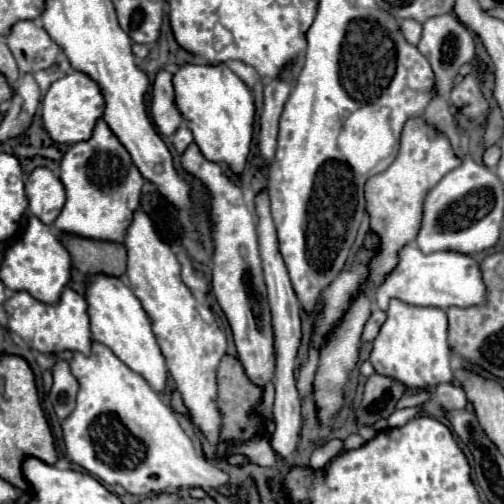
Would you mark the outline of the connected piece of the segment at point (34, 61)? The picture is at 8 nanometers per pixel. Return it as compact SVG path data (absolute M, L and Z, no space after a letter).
M19 21L17 25L13 25L13 29L7 35L7 45L9 45L21 73L35 73L41 69L49 69L51 65L57 63L57 57L61 53L61 47L47 35L45 29L35 27L33 21Z

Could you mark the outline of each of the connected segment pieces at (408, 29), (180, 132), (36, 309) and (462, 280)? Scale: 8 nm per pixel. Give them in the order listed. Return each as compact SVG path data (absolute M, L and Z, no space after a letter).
M403 19L399 25L401 25L403 37L405 37L411 45L417 45L419 39L421 39L421 23L417 23L417 21L413 21L413 19Z
M183 123L177 131L175 131L175 135L173 135L173 147L175 147L175 151L177 153L183 153L185 149L187 149L187 145L193 141L193 135L191 135L191 131L189 131L189 127Z
M71 287L63 289L61 299L55 305L41 303L33 299L27 291L17 291L3 303L3 309L7 313L7 329L17 333L31 349L39 353L59 353L59 351L79 351L83 355L91 353L87 301Z
M407 243L397 251L397 265L381 285L375 289L375 305L381 311L387 311L389 299L401 299L409 305L431 305L431 307L469 307L485 303L485 285L481 279L481 271L477 261L469 255L457 251L439 251L439 253L421 253L413 243Z

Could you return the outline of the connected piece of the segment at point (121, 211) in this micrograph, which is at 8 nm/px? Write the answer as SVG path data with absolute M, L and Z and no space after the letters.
M103 119L97 121L89 141L75 143L67 149L61 159L59 177L67 199L55 221L57 231L103 241L123 241L125 229L139 207L143 183L129 151L119 143L117 137L113 139L113 131Z

